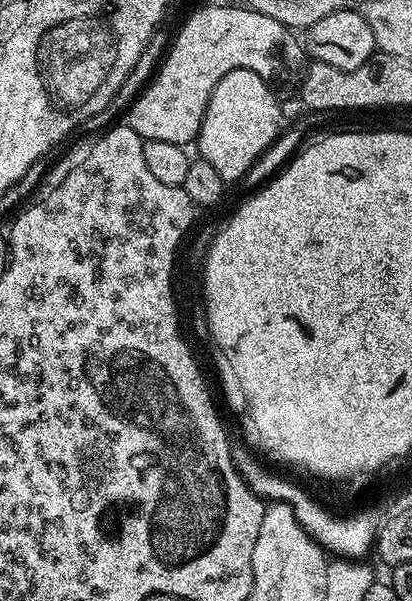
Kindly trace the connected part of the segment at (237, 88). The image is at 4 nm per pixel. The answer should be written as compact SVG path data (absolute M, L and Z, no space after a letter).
M253 70L226 72L214 88L210 104L206 104L206 116L195 145L200 146L199 157L214 164L225 183L239 183L281 133L280 102L268 86L271 86L269 79Z

